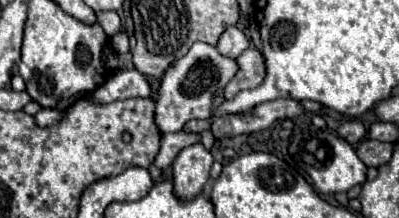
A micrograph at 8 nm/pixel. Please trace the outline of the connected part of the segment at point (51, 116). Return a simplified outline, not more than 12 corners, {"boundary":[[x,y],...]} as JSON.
{"boundary":[[40,110],[38,126],[54,126],[64,118],[64,110]]}

